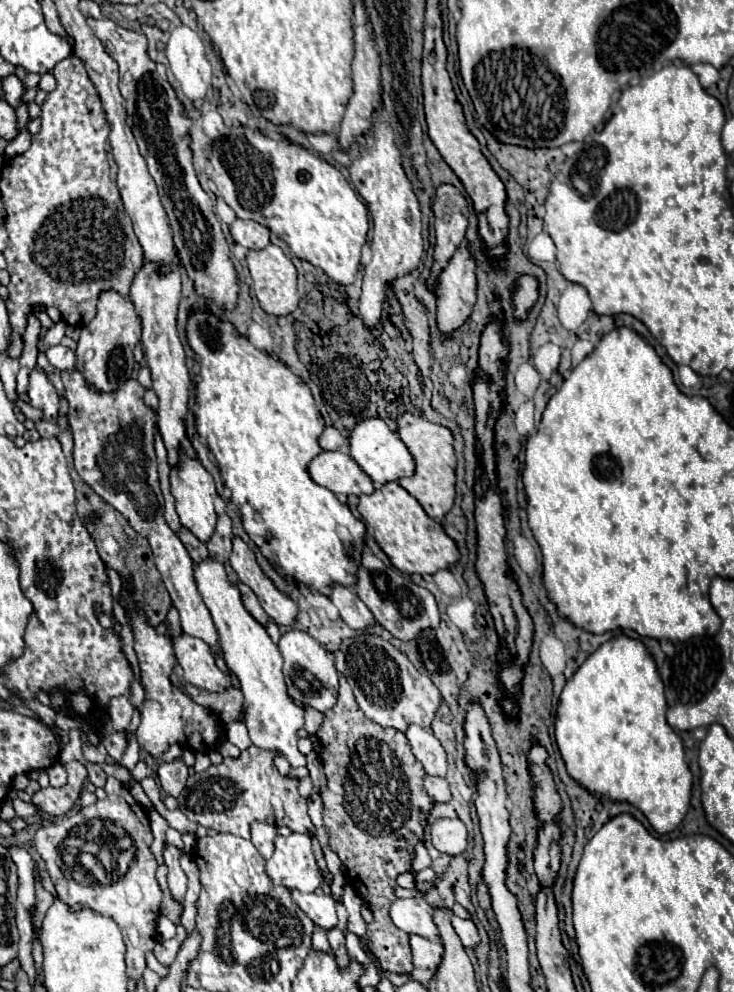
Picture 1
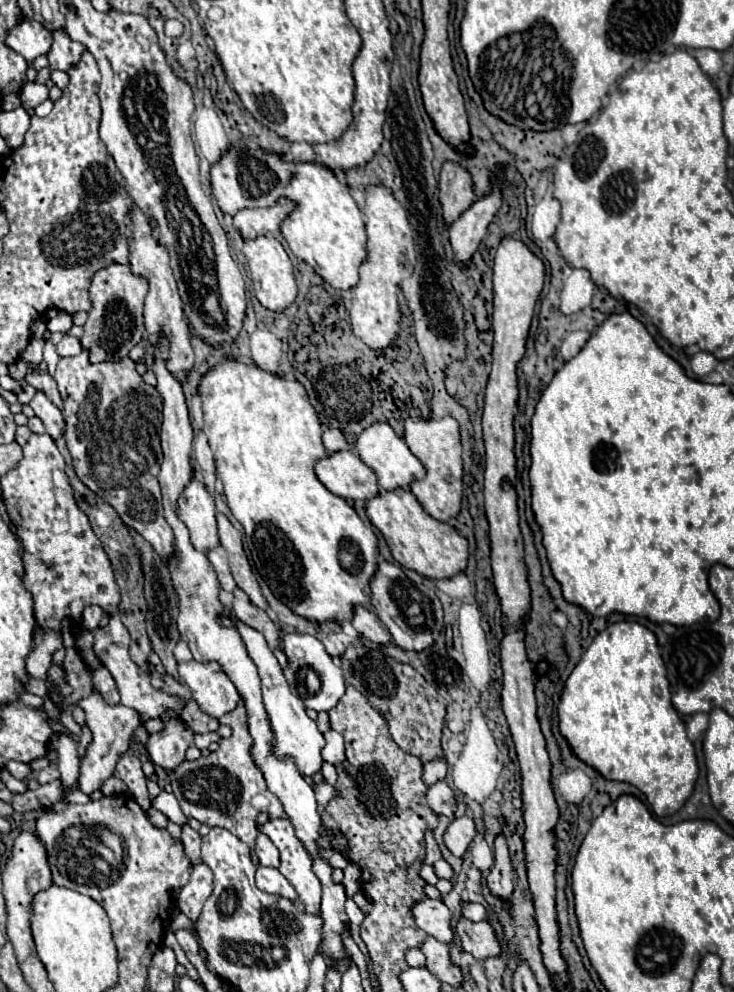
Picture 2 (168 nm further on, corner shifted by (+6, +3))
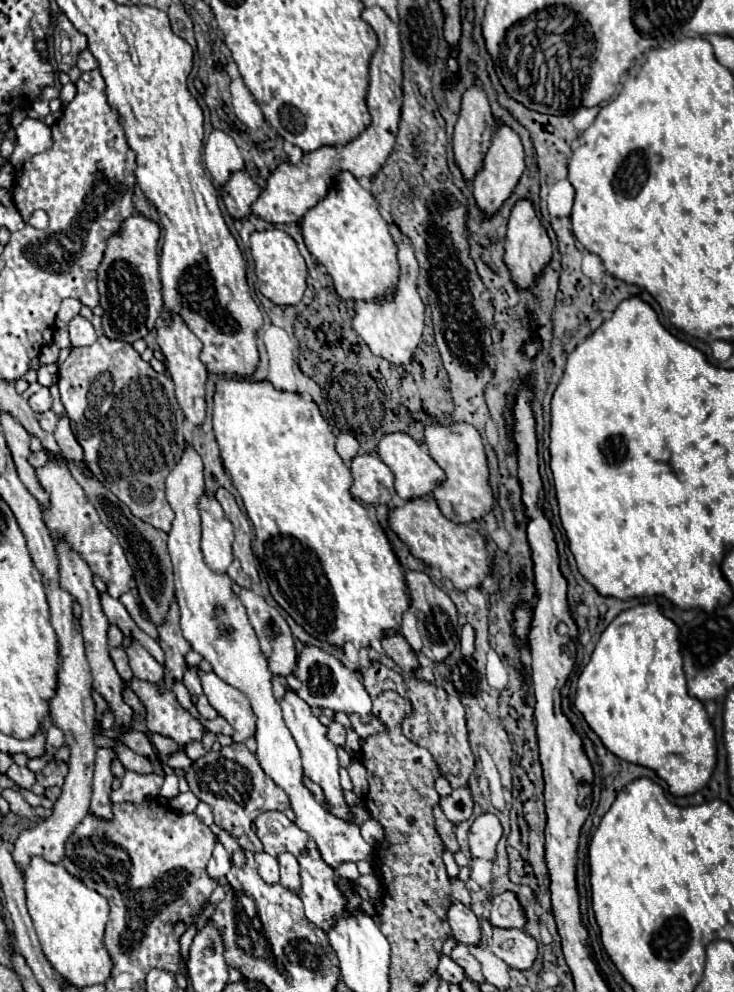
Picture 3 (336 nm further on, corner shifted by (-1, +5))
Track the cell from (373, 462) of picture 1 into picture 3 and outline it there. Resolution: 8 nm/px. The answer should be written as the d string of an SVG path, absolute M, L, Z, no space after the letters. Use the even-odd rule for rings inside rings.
M394 432L394 434L384 436L378 444L378 456L392 470L396 478L396 494L402 500L414 500L414 498L428 496L434 492L434 488L438 488L444 482L444 470L432 460L432 456L428 454L424 446L418 446L418 442L404 432Z

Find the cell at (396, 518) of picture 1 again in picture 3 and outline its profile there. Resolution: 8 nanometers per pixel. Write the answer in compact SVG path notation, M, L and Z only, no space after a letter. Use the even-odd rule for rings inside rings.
M424 496L408 500L402 508L390 510L390 528L410 546L412 556L424 560L424 564L434 566L448 578L456 590L466 592L468 588L480 588L482 580L490 574L490 558L486 552L486 538L470 524L454 524L448 520L434 496Z

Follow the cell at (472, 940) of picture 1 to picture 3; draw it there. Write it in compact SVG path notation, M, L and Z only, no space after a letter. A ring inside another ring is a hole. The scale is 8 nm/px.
M494 928L494 934L490 938L490 950L516 970L530 970L538 956L536 940L524 930Z

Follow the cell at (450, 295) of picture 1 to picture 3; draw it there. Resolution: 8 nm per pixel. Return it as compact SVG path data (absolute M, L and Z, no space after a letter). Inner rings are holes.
M496 118L496 130L494 130L494 136L492 136L492 144L482 160L482 168L476 172L476 178L474 178L474 198L476 198L476 204L478 208L492 216L500 206L502 202L512 194L518 178L522 176L524 172L524 150L522 150L522 142L518 138L518 134L506 126L502 120Z

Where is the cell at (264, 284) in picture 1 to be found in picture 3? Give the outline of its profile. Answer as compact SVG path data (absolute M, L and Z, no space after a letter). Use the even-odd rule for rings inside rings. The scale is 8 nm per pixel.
M270 228L270 230L262 230L262 232L256 230L250 236L250 250L252 250L254 264L256 264L260 292L278 306L298 304L306 290L308 270L306 270L306 262L300 256L292 236L280 228Z

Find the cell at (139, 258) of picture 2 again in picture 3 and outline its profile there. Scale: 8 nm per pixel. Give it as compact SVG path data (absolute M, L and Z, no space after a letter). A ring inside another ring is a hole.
M164 310L162 320L158 324L158 346L162 348L162 352L166 356L166 370L168 370L168 374L172 376L172 380L176 384L176 400L178 400L180 408L184 410L186 420L194 426L200 426L206 420L204 386L206 386L206 378L208 378L206 366L200 362L202 344L188 330L188 326L182 322L180 316L172 316L172 320L168 320L168 316L170 316L170 312Z

